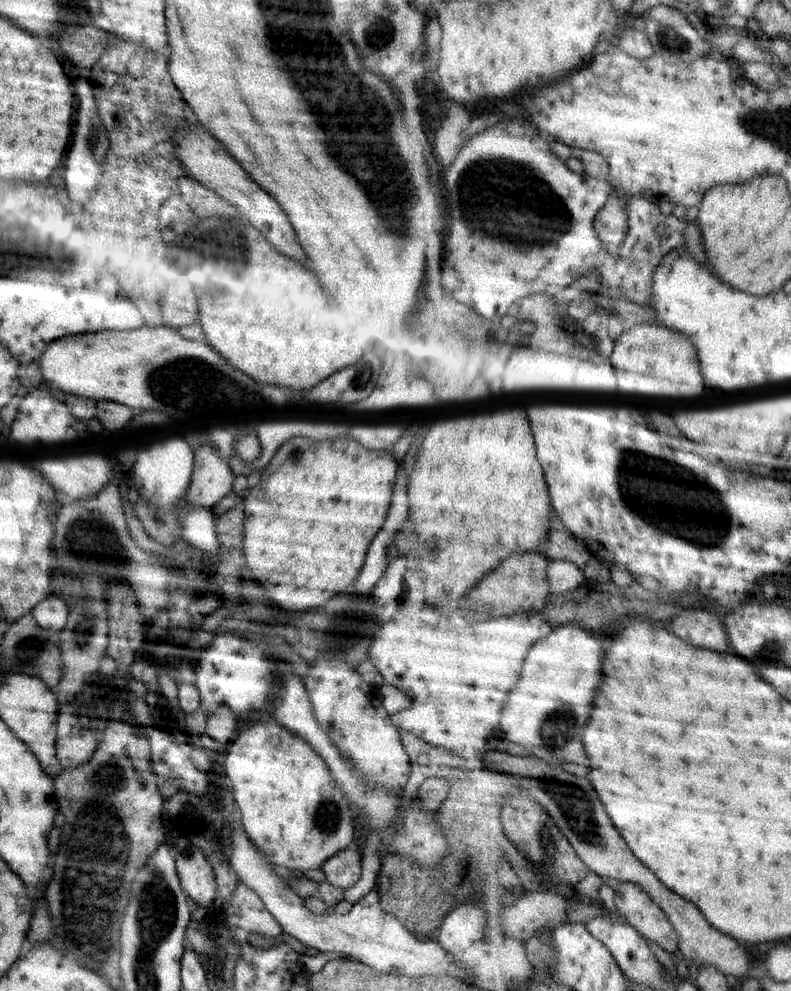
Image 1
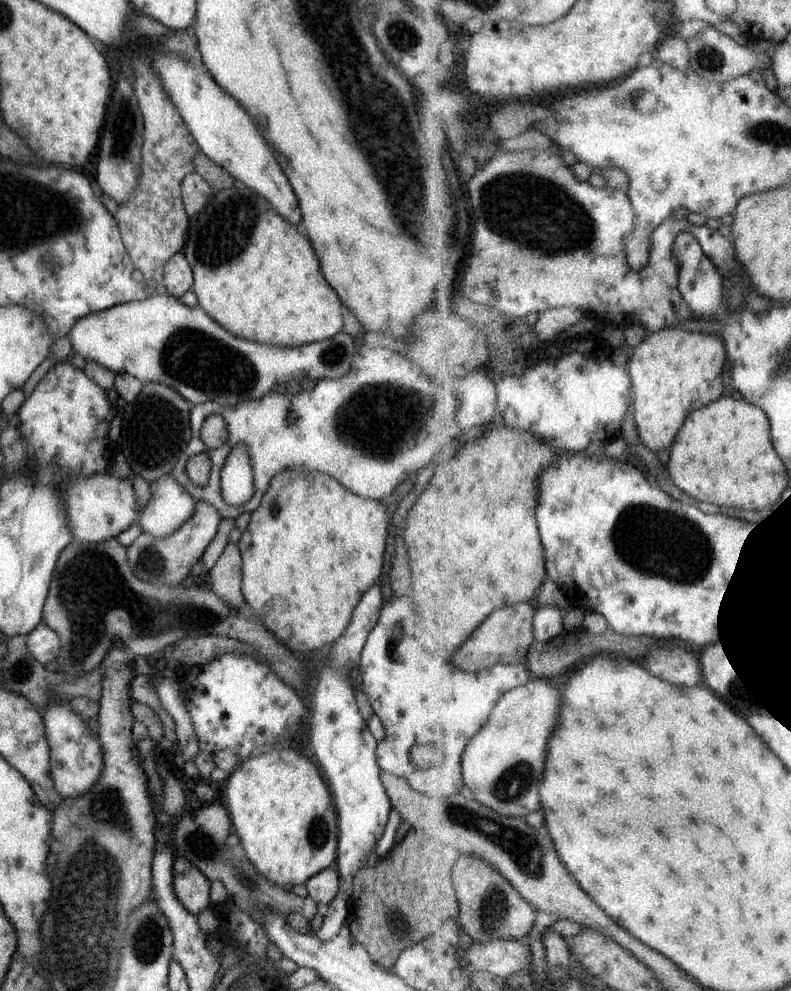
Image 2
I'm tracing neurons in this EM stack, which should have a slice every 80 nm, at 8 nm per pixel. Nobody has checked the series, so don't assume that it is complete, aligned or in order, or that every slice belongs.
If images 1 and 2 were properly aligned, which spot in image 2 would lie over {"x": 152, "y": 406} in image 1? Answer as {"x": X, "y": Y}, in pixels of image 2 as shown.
{"x": 155, "y": 379}

